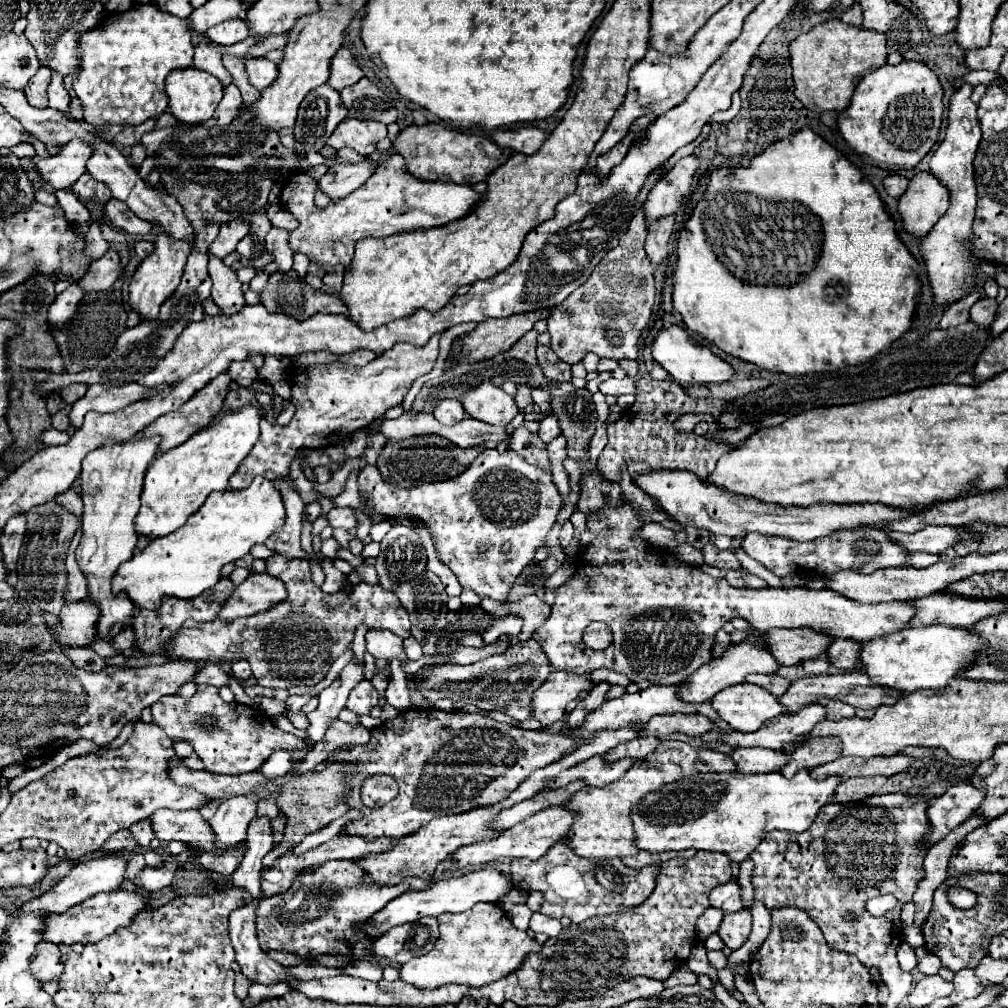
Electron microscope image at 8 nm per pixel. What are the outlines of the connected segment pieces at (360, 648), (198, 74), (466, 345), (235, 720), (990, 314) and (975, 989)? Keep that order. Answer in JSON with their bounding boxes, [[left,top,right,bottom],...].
[[351,625,365,663],[165,67,223,123],[457,311,551,361],[151,693,303,775],[970,300,997,327],[949,969,983,1003]]

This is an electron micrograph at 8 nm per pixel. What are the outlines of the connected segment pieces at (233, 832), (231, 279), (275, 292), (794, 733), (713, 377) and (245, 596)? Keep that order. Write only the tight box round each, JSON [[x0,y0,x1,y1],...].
[[209,795,257,847],[209,257,245,317],[261,271,347,319],[725,703,827,749],[653,325,733,387],[219,573,287,621]]

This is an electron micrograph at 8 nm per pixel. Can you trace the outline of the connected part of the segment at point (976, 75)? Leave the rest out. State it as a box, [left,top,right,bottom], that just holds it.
[961,71,999,85]

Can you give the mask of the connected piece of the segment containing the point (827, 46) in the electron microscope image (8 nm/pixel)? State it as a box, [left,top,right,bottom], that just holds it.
[789,19,887,113]

